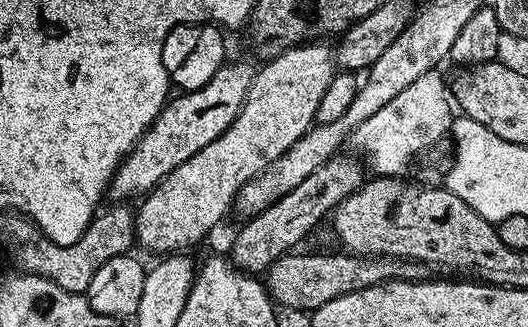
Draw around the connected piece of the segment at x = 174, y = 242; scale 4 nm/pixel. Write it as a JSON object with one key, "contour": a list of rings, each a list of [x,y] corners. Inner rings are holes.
{"contour":[[[316,40],[313,46],[297,44],[283,49],[273,62],[262,65],[256,71],[256,79],[250,84],[250,92],[244,101],[242,112],[214,140],[214,144],[206,144],[202,152],[194,152],[186,164],[178,164],[174,172],[167,174],[156,187],[143,199],[144,202],[135,211],[136,242],[148,250],[164,250],[160,252],[184,252],[187,246],[200,242],[224,217],[233,209],[238,192],[254,176],[258,176],[278,156],[282,156],[301,138],[316,122],[318,104],[322,104],[322,96],[326,96],[326,88],[330,88],[332,79],[337,77],[338,63],[334,57],[333,47],[323,46],[323,41]]]}

